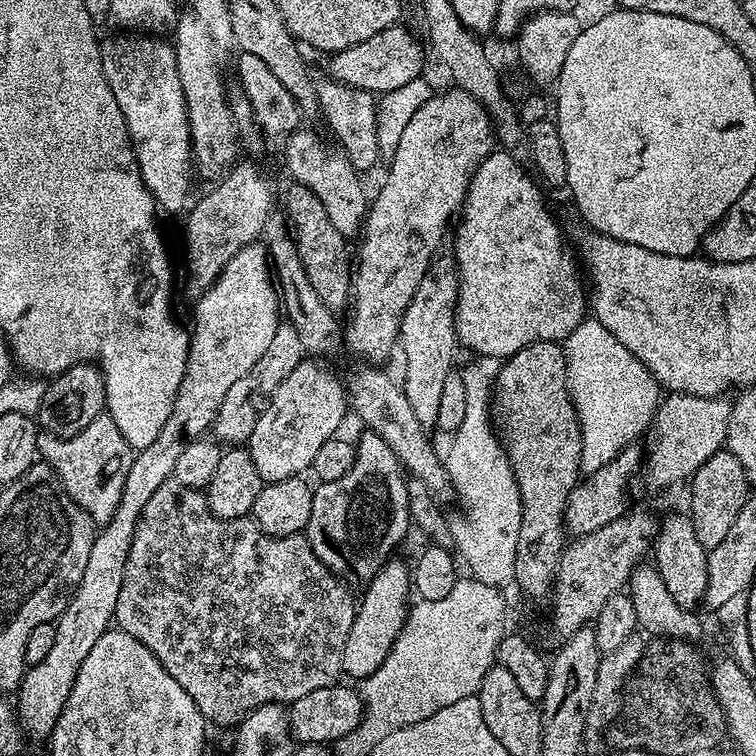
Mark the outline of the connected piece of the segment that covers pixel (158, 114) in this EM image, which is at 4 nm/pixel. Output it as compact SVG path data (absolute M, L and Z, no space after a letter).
M147 34L120 35L124 36L108 36L100 40L102 74L106 74L106 82L114 93L114 99L118 101L118 110L122 110L122 118L126 118L126 130L146 190L150 190L153 200L163 211L165 208L168 212L183 213L189 203L188 187L192 184L194 161L192 135L188 133L188 107L184 104L184 95L178 82L175 47L167 39Z

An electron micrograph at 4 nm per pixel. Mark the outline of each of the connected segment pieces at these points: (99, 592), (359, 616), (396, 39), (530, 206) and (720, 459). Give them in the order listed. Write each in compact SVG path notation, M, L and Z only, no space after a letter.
M263 242L242 246L242 250L238 250L238 254L230 258L230 262L226 262L226 266L212 285L203 289L201 296L204 297L196 304L196 321L193 322L192 328L190 327L186 370L182 374L174 406L170 406L170 418L166 418L162 431L156 435L154 442L150 442L150 446L139 449L133 455L130 474L126 474L122 498L118 498L118 510L114 510L114 518L110 518L110 522L97 531L94 546L90 546L90 559L86 562L86 571L82 573L82 582L78 582L78 586L68 599L66 610L60 619L55 621L54 647L50 649L50 654L46 654L46 658L42 658L42 662L31 665L25 671L19 689L15 693L16 718L20 721L20 729L29 741L47 741L51 737L66 704L66 698L70 696L70 690L74 686L74 678L78 678L78 670L82 662L86 662L86 654L90 654L94 642L98 642L98 638L102 638L102 634L109 631L113 623L118 606L118 590L122 590L126 574L126 558L130 552L134 526L138 524L142 506L146 506L146 502L150 500L154 490L158 490L158 486L172 479L174 462L178 462L182 450L186 450L188 443L191 440L201 439L209 431L226 394L230 391L230 386L234 386L238 378L250 374L250 369L258 363L258 358L262 358L263 352L270 347L270 341L274 339L274 330L278 330L282 322L282 300L274 283L268 248Z
M389 558L384 563L382 570L378 570L378 574L374 574L374 578L369 580L363 589L363 592L365 591L364 597L359 597L354 626L350 626L350 638L346 638L346 650L342 654L342 672L345 677L356 676L355 678L363 678L374 674L374 670L378 670L378 666L382 666L386 654L390 654L390 650L406 622L410 607L408 595L411 597L414 592L414 576L410 568L408 573L407 566L402 561L396 559Z
M397 22L391 28L382 30L378 34L374 34L374 38L366 38L366 42L358 42L358 46L350 46L346 50L335 53L331 57L332 60L328 64L331 79L336 80L340 84L346 86L354 86L361 88L373 94L383 94L390 90L398 90L398 86L406 86L406 82L414 82L414 78L418 78L425 71L424 68L424 52L426 56L426 48L416 41L416 36L408 28L403 28L403 23Z
M493 150L487 158L474 170L471 180L468 182L468 193L464 196L464 202L458 212L460 225L456 228L456 271L458 273L458 287L456 290L456 339L464 344L476 356L495 356L507 358L513 356L518 350L530 346L539 340L555 340L563 342L573 330L586 318L586 312L580 304L572 304L576 295L580 292L580 276L572 265L572 256L564 252L564 240L560 237L560 228L551 212L544 206L537 181L528 177L528 172L515 160L513 153L508 150Z
M727 450L714 453L702 466L698 466L696 473L690 477L692 484L692 525L694 534L698 534L698 542L711 550L726 538L730 526L734 526L734 518L738 518L738 510L748 501L750 485L746 478L746 470L742 470L742 462Z

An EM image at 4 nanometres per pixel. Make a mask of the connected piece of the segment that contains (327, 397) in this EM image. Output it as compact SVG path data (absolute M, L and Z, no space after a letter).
M306 358L294 370L290 370L287 378L282 378L280 385L267 397L265 406L257 415L256 425L247 442L247 450L250 458L254 460L254 466L258 466L258 474L264 484L282 482L291 476L300 476L307 473L312 467L318 449L322 442L333 439L344 420L344 415L349 415L350 405L346 395L345 385L332 372L323 368L323 363L315 359Z

